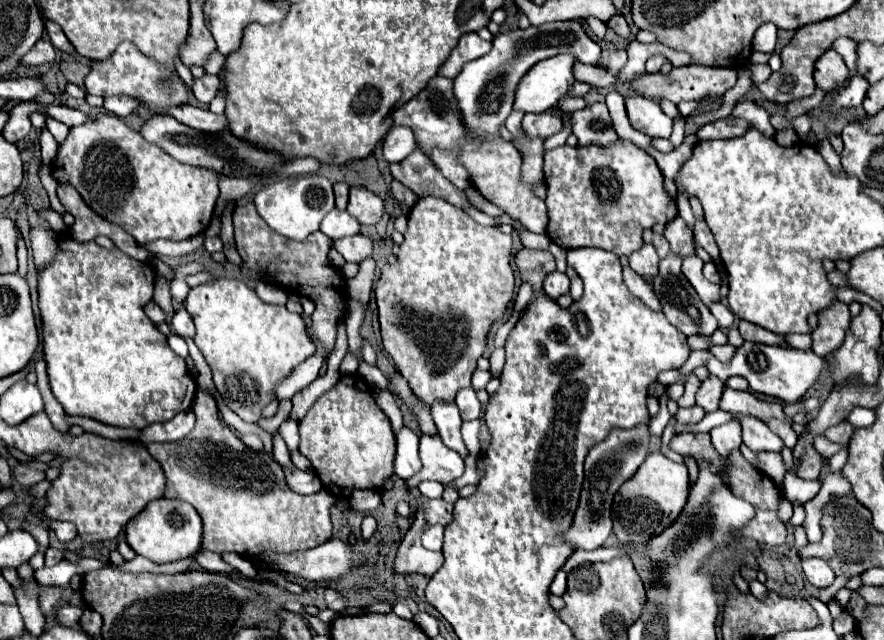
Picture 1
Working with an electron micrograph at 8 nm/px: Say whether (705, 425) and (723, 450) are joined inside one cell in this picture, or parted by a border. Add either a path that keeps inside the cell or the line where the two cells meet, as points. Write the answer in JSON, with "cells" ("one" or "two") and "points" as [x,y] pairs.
{"cells":"two","points":[[710,433],[710,430],[712,430],[712,428],[721,426],[722,424],[731,421],[738,420]]}

